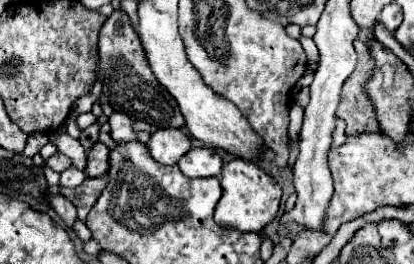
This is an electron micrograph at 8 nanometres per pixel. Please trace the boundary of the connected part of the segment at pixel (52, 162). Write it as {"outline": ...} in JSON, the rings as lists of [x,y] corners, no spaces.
{"outline":[[[55,153],[55,155],[47,161],[47,165],[49,165],[51,169],[55,169],[57,173],[61,173],[61,171],[65,171],[67,167],[71,167],[71,159],[69,159],[67,155],[63,155],[63,153]]]}

